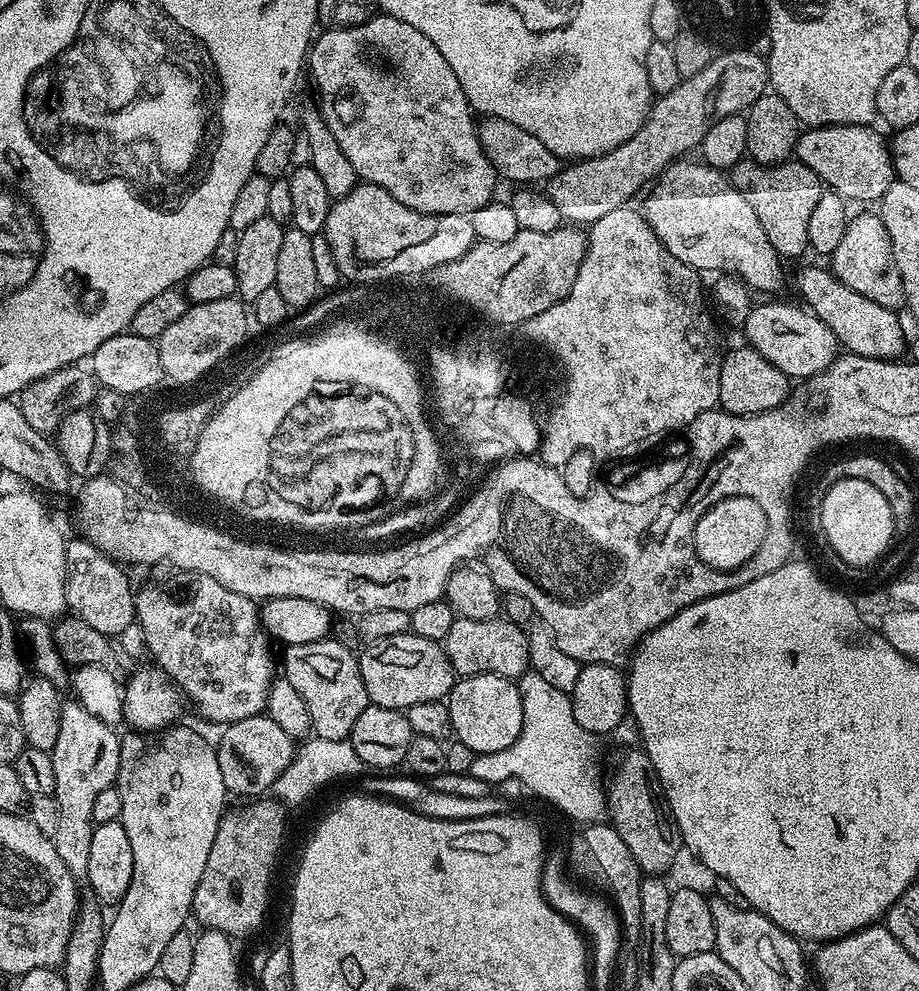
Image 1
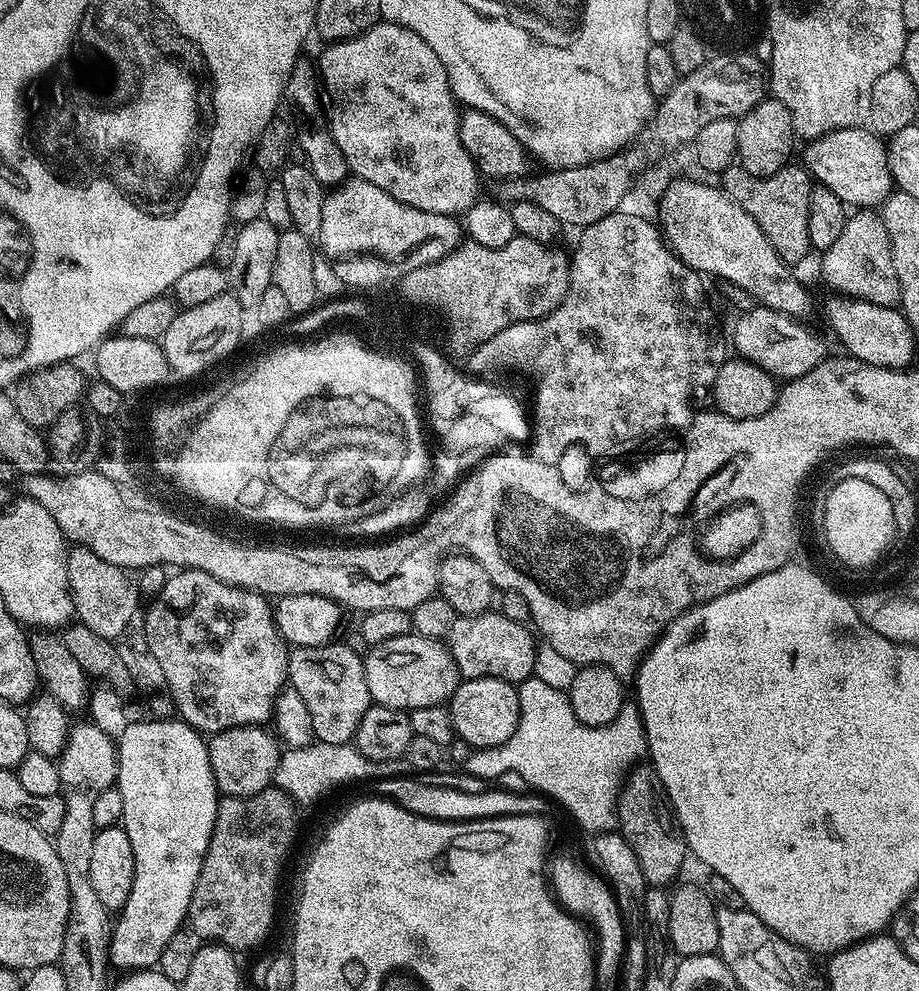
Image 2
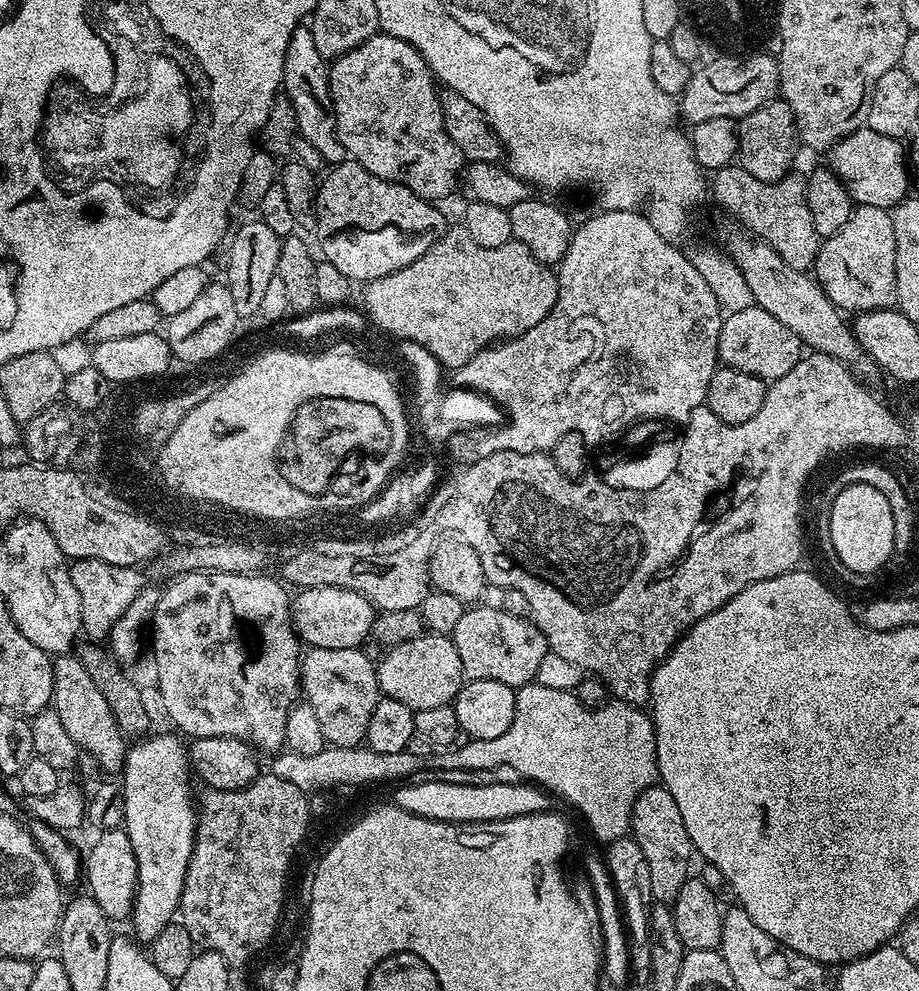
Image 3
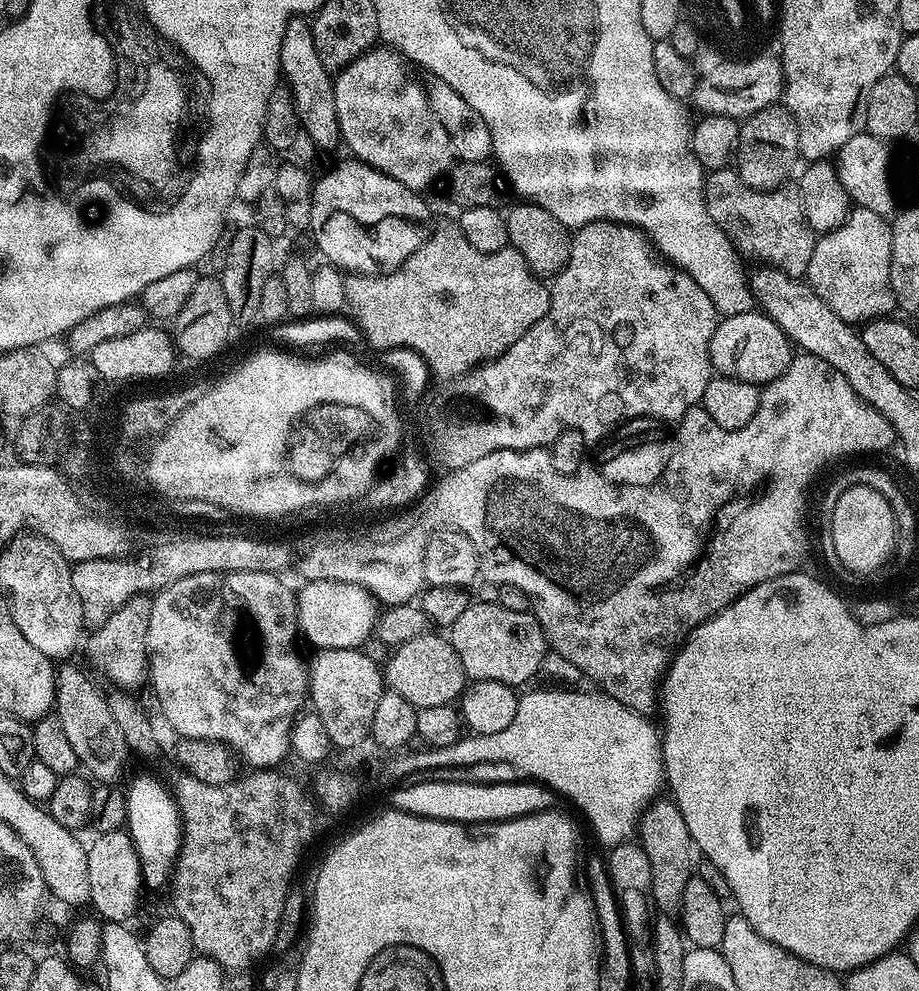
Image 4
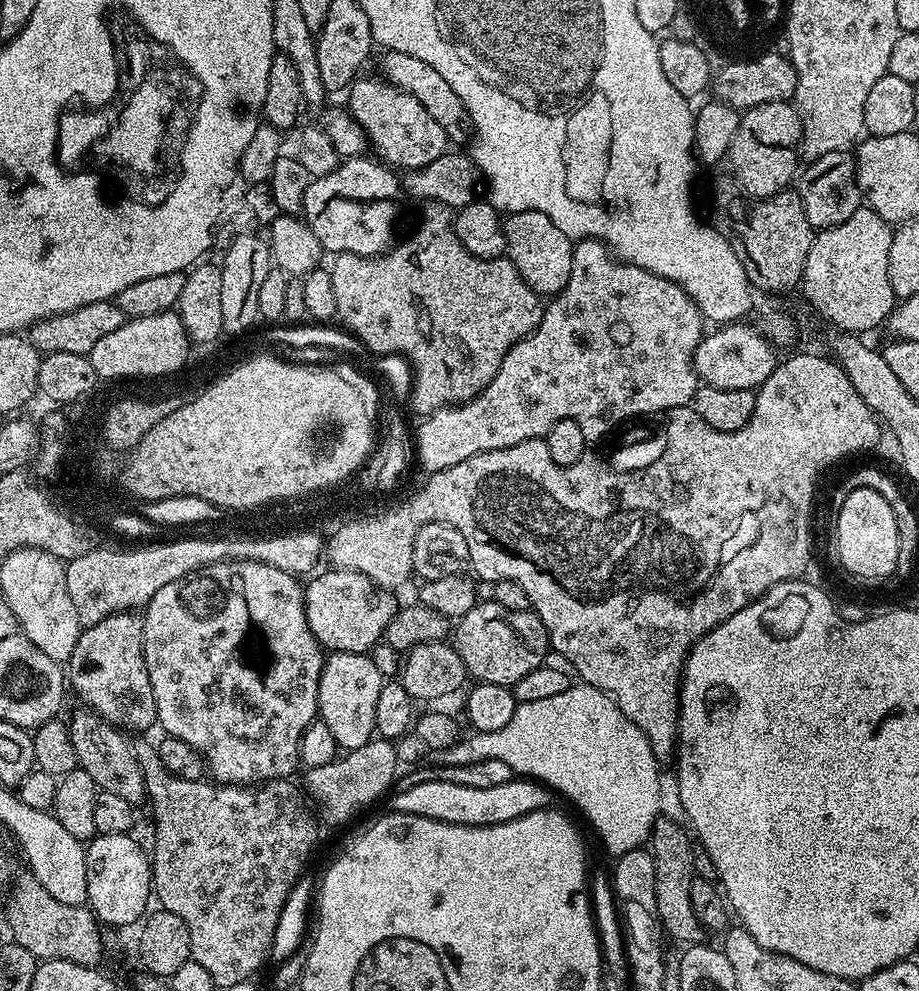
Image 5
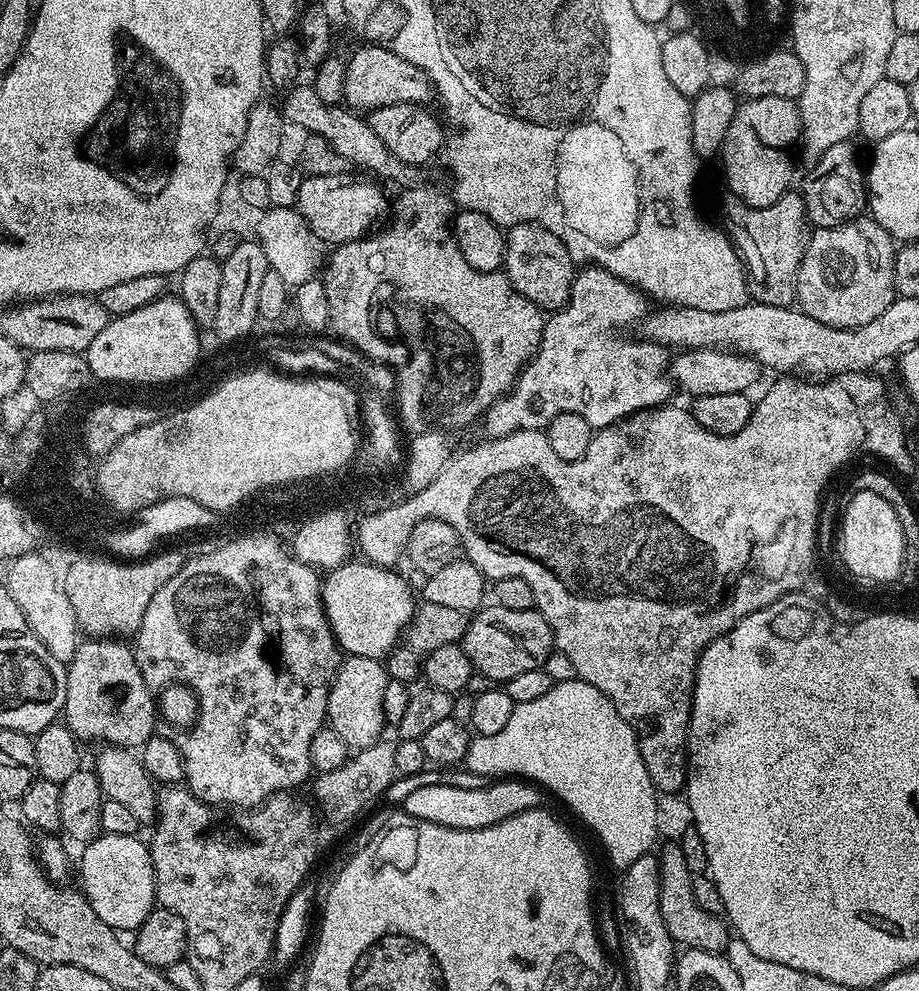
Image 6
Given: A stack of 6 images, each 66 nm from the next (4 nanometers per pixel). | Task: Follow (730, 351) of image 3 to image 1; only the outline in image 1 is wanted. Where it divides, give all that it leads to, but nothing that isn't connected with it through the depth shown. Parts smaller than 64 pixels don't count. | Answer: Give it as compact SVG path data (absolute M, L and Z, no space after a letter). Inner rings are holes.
M758 303L743 317L747 347L758 350L766 362L778 366L790 378L811 378L826 370L837 359L838 345L835 334L812 311L792 304Z

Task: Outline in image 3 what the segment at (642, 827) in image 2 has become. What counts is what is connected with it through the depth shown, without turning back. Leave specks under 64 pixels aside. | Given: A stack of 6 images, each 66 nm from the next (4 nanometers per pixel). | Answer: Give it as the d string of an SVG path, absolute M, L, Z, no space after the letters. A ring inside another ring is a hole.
M662 786L647 788L634 802L630 825L632 839L642 846L646 854L646 866L650 870L652 900L657 904L672 905L682 890L682 882L690 879L688 867L692 864L694 849L690 834L686 834L686 822L682 822L682 813L678 811L678 802Z

